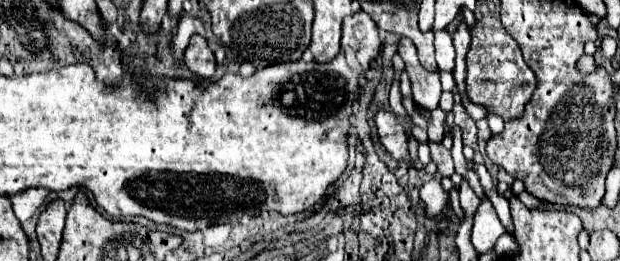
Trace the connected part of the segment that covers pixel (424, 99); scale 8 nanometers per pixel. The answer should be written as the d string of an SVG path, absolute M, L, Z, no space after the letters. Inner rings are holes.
M408 37L400 39L398 45L398 53L404 61L404 71L410 77L412 83L412 97L418 105L426 107L426 109L436 109L438 101L440 101L440 78L437 73L424 71L424 67L418 63L418 55L416 55L416 47Z

